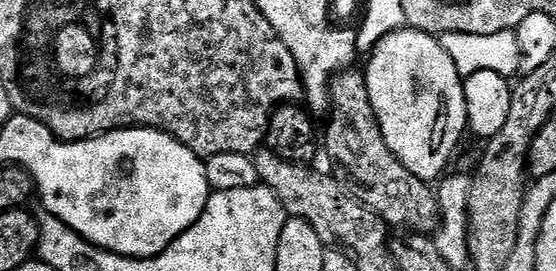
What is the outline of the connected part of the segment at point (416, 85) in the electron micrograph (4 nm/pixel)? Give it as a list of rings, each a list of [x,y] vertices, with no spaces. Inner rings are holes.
[[[403,28],[377,43],[368,59],[364,79],[370,92],[370,104],[374,104],[376,119],[390,152],[423,182],[439,179],[460,137],[468,130],[464,79],[458,68],[454,68],[450,52],[442,48],[437,35]]]

